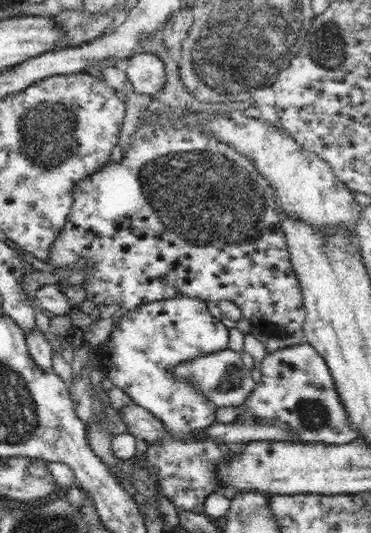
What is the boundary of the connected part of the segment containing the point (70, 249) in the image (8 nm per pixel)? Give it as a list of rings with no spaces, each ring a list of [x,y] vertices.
[[[153,103],[139,117],[139,123],[135,127],[132,141],[122,146],[120,161],[108,160],[103,167],[89,173],[73,185],[74,204],[65,224],[62,234],[58,235],[52,249],[53,266],[75,263],[77,259],[88,259],[94,266],[91,281],[84,286],[86,299],[93,301],[100,308],[108,304],[117,303],[124,306],[120,313],[113,318],[115,321],[128,310],[138,309],[144,303],[155,302],[160,299],[173,299],[175,296],[188,295],[193,298],[201,298],[206,302],[213,301],[216,304],[221,299],[233,301],[241,310],[242,318],[249,320],[254,328],[257,328],[268,338],[280,338],[302,333],[303,325],[307,321],[307,311],[304,307],[300,281],[297,279],[294,267],[290,262],[285,234],[281,227],[280,209],[276,189],[257,167],[257,164],[242,151],[239,151],[232,143],[221,140],[221,136],[213,134],[210,130],[212,116],[201,111],[189,109],[180,110],[170,106]]]

